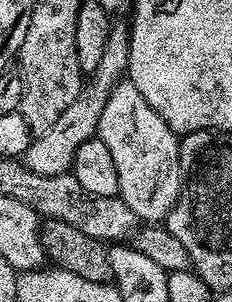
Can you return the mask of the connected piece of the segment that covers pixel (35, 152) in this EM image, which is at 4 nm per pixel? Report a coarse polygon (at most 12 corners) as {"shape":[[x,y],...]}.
{"shape":[[110,26],[104,55],[72,107],[37,134],[24,163],[60,175],[98,131],[128,67],[130,31]]}

